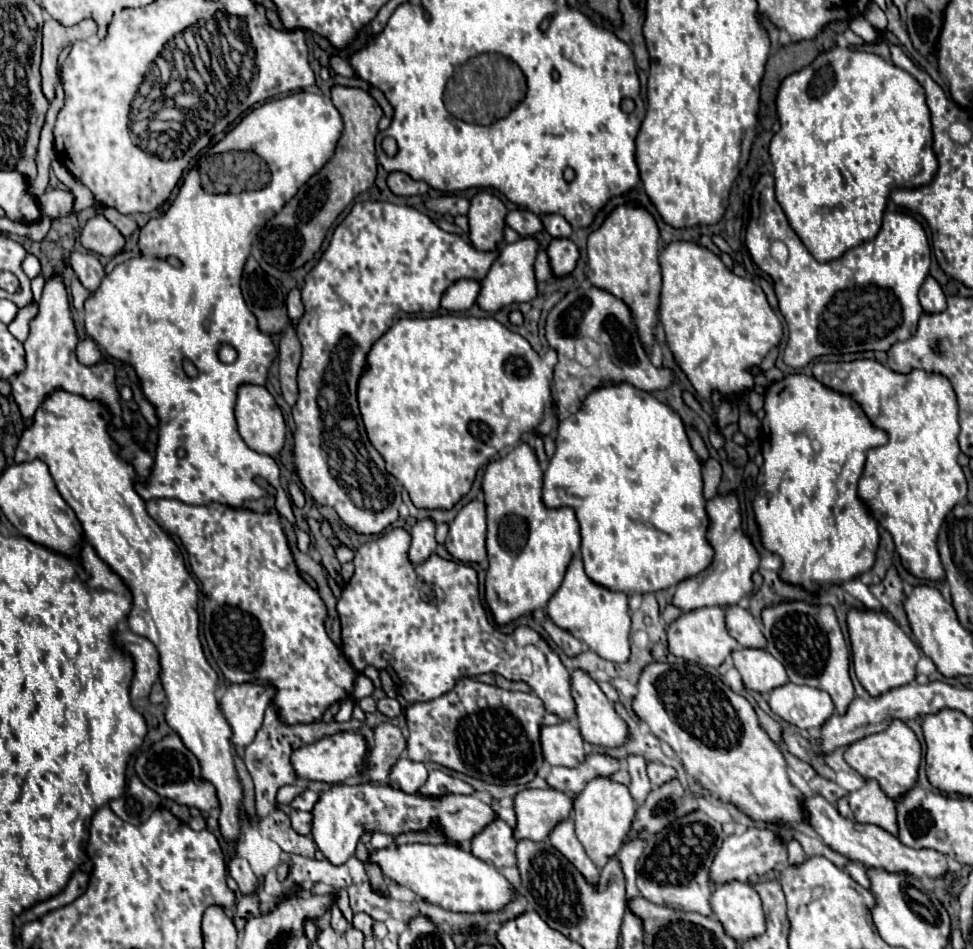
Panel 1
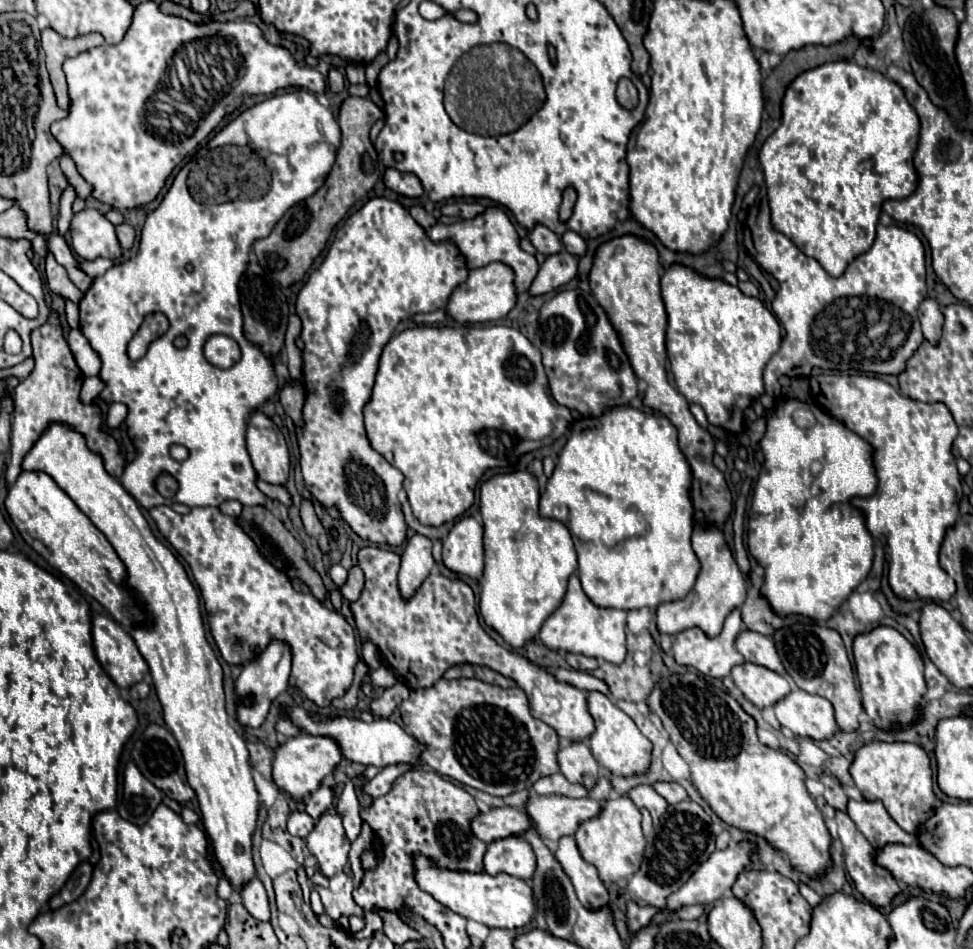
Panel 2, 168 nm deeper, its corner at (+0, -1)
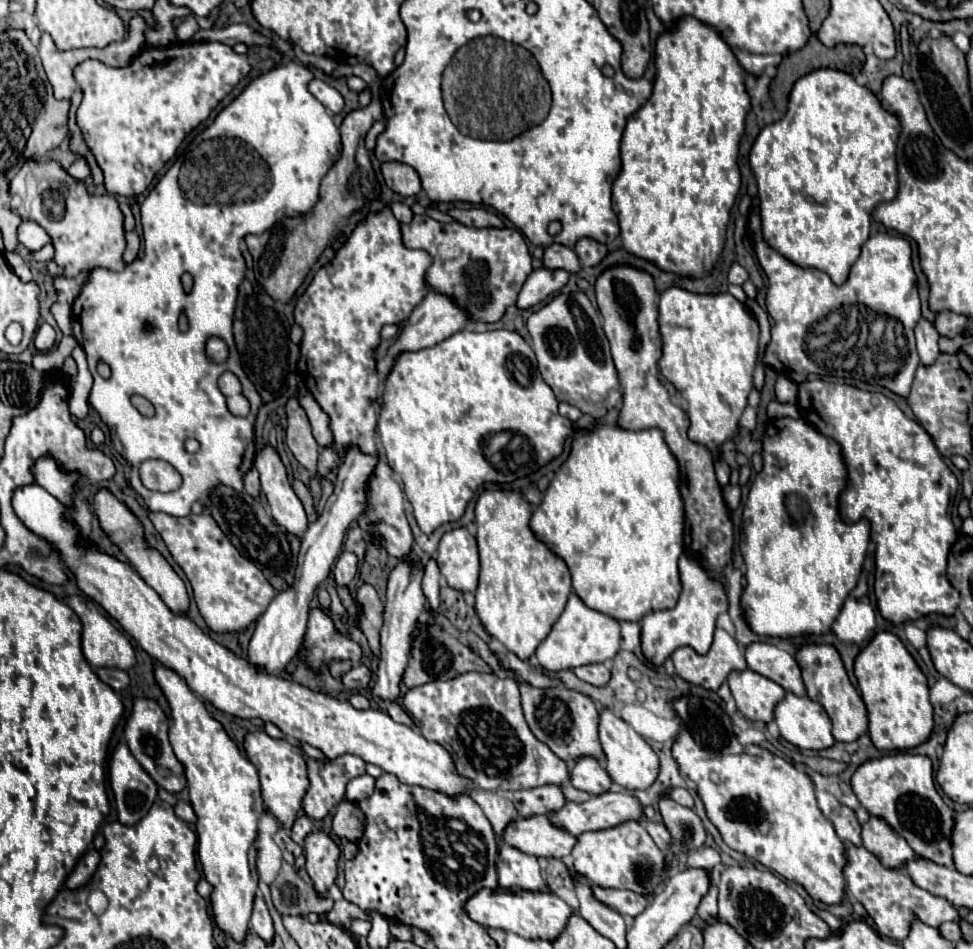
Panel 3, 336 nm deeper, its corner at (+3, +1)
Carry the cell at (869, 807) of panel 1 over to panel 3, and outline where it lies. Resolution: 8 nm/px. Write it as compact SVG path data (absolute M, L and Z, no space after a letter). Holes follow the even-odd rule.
M871 817L869 823L863 825L861 837L863 847L873 853L887 869L903 869L907 861L917 857L905 839L901 839L883 819Z

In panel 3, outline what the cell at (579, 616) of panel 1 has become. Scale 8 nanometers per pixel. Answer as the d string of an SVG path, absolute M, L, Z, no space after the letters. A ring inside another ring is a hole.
M575 593L569 595L569 601L553 625L547 639L537 647L537 659L543 669L549 673L557 673L561 669L575 669L581 665L591 663L603 663L607 659L613 659L621 647L621 627L619 621L589 609Z

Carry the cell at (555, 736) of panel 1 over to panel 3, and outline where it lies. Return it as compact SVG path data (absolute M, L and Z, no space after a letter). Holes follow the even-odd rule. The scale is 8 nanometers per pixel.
M581 757L571 771L571 785L589 795L603 795L611 789L611 777L593 757Z

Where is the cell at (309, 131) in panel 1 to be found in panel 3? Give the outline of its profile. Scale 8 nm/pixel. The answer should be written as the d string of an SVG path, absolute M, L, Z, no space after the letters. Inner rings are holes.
M291 61L251 79L249 85L217 113L213 123L193 139L185 159L182 156L176 158L143 201L141 223L145 235L145 257L133 261L119 273L101 267L93 269L81 295L73 303L73 319L77 323L75 339L85 349L89 371L95 379L89 403L99 413L101 421L109 425L115 449L131 465L131 485L141 495L149 511L161 511L171 517L187 517L197 499L207 499L213 483L225 483L235 491L243 491L243 475L253 467L253 423L261 407L261 399L257 399L257 389L249 383L249 379L245 379L245 371L241 371L231 331L237 291L245 277L245 261L239 243L247 233L265 233L273 227L273 221L309 213L317 203L323 175L341 157L341 135L333 117L323 103L307 91L313 77L315 75L301 63ZM183 273L193 275L193 289L189 295L183 293ZM181 311L187 311L189 315L189 329L183 333L177 327ZM209 337L219 337L227 343L227 361L209 361L205 355L205 343ZM97 357L111 367L109 379L97 375ZM223 371L231 371L239 377L243 395L251 403L247 417L235 417L229 413L225 397L217 387L217 379ZM133 395L149 399L155 405L155 415L143 417L131 403ZM189 437L195 437L201 443L201 449L195 455L185 451L185 439ZM145 459L163 459L175 465L183 477L181 487L169 493L147 489L139 479L139 465Z

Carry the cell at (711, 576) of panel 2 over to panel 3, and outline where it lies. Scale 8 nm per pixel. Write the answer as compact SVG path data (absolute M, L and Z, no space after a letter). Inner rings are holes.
M685 553L679 559L679 579L681 595L677 605L669 611L653 611L641 619L641 649L645 659L655 667L661 667L679 647L691 647L695 653L705 655L713 643L717 615L727 611L725 585L717 579L709 579L701 563Z

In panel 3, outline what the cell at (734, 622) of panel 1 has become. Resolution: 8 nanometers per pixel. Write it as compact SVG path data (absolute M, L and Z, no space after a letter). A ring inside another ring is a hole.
M753 643L745 649L745 659L749 669L779 683L785 691L791 691L797 697L807 693L801 677L801 667L791 653L771 643Z

